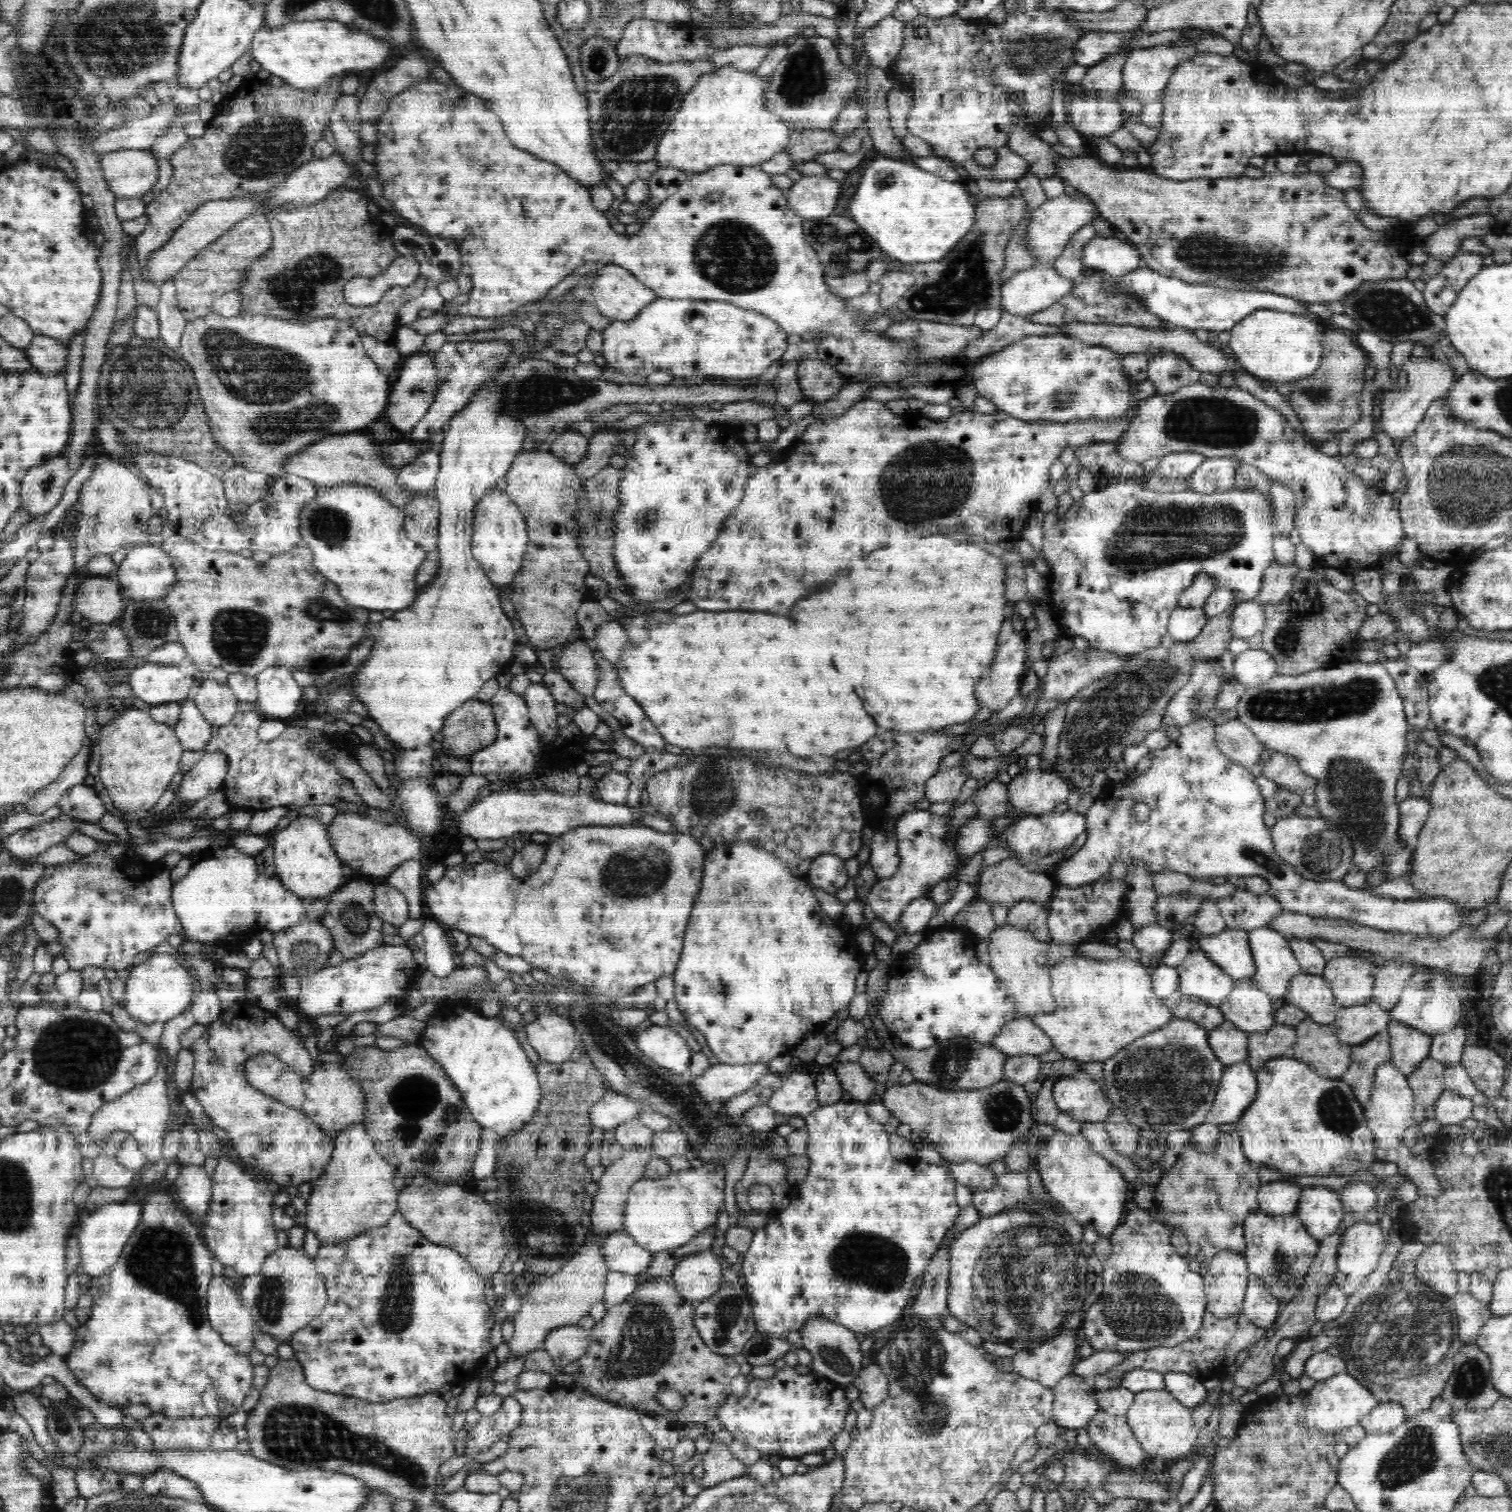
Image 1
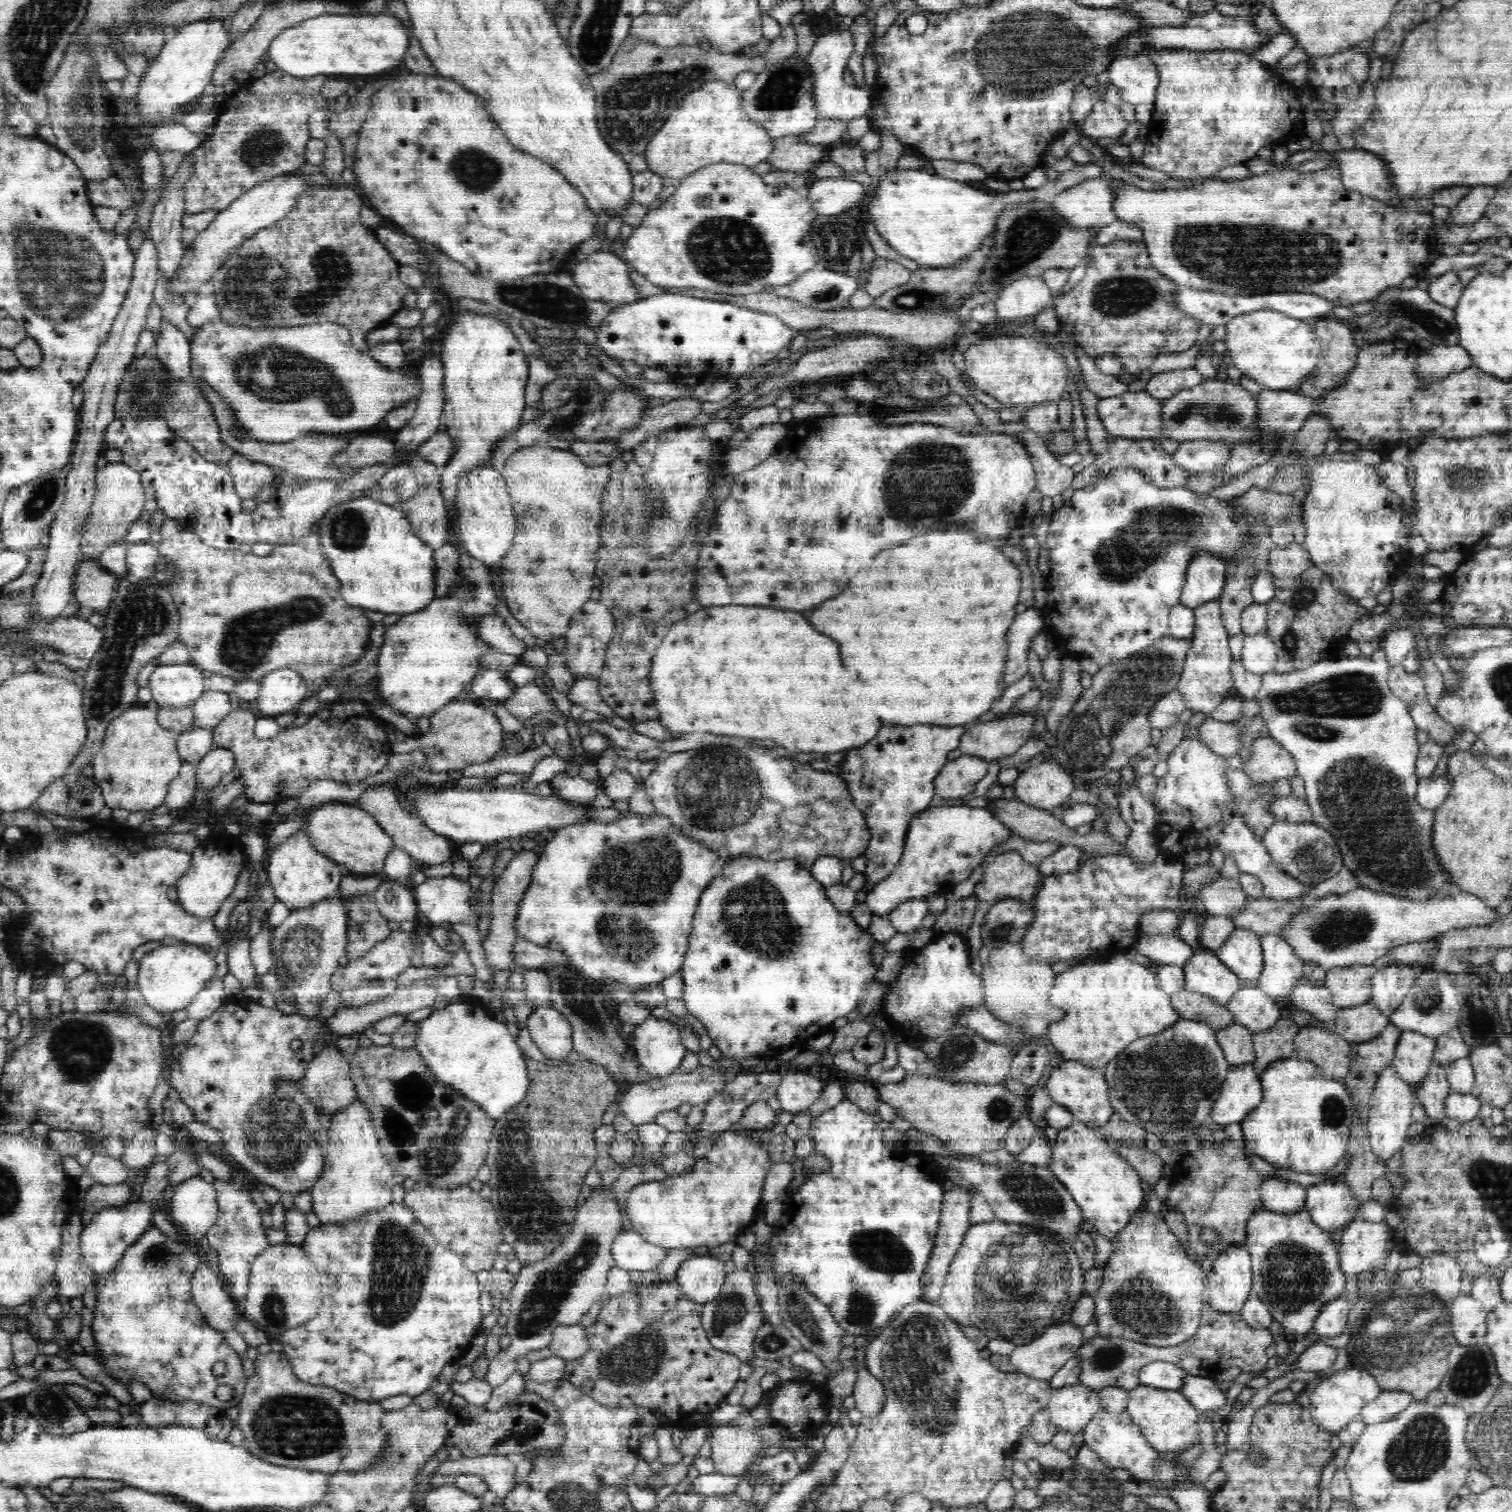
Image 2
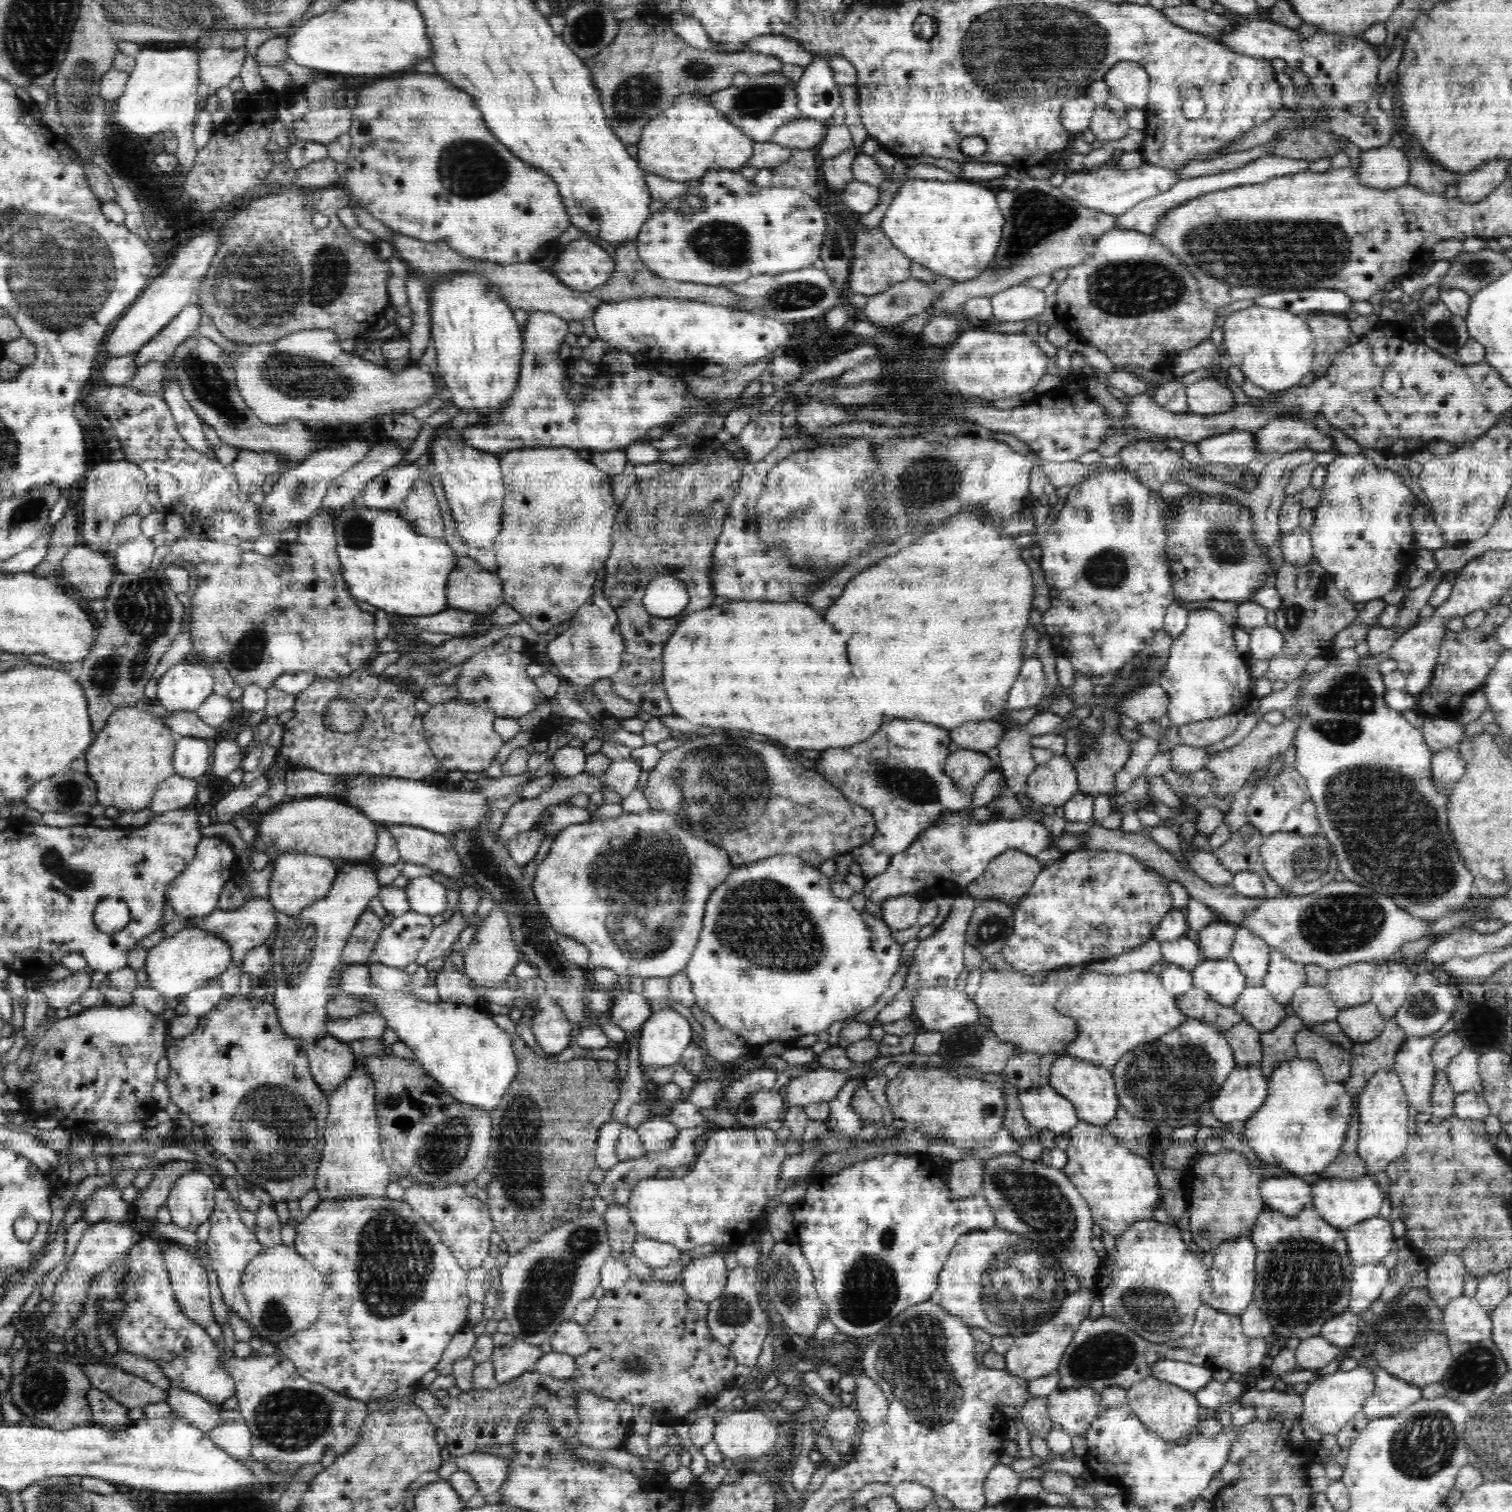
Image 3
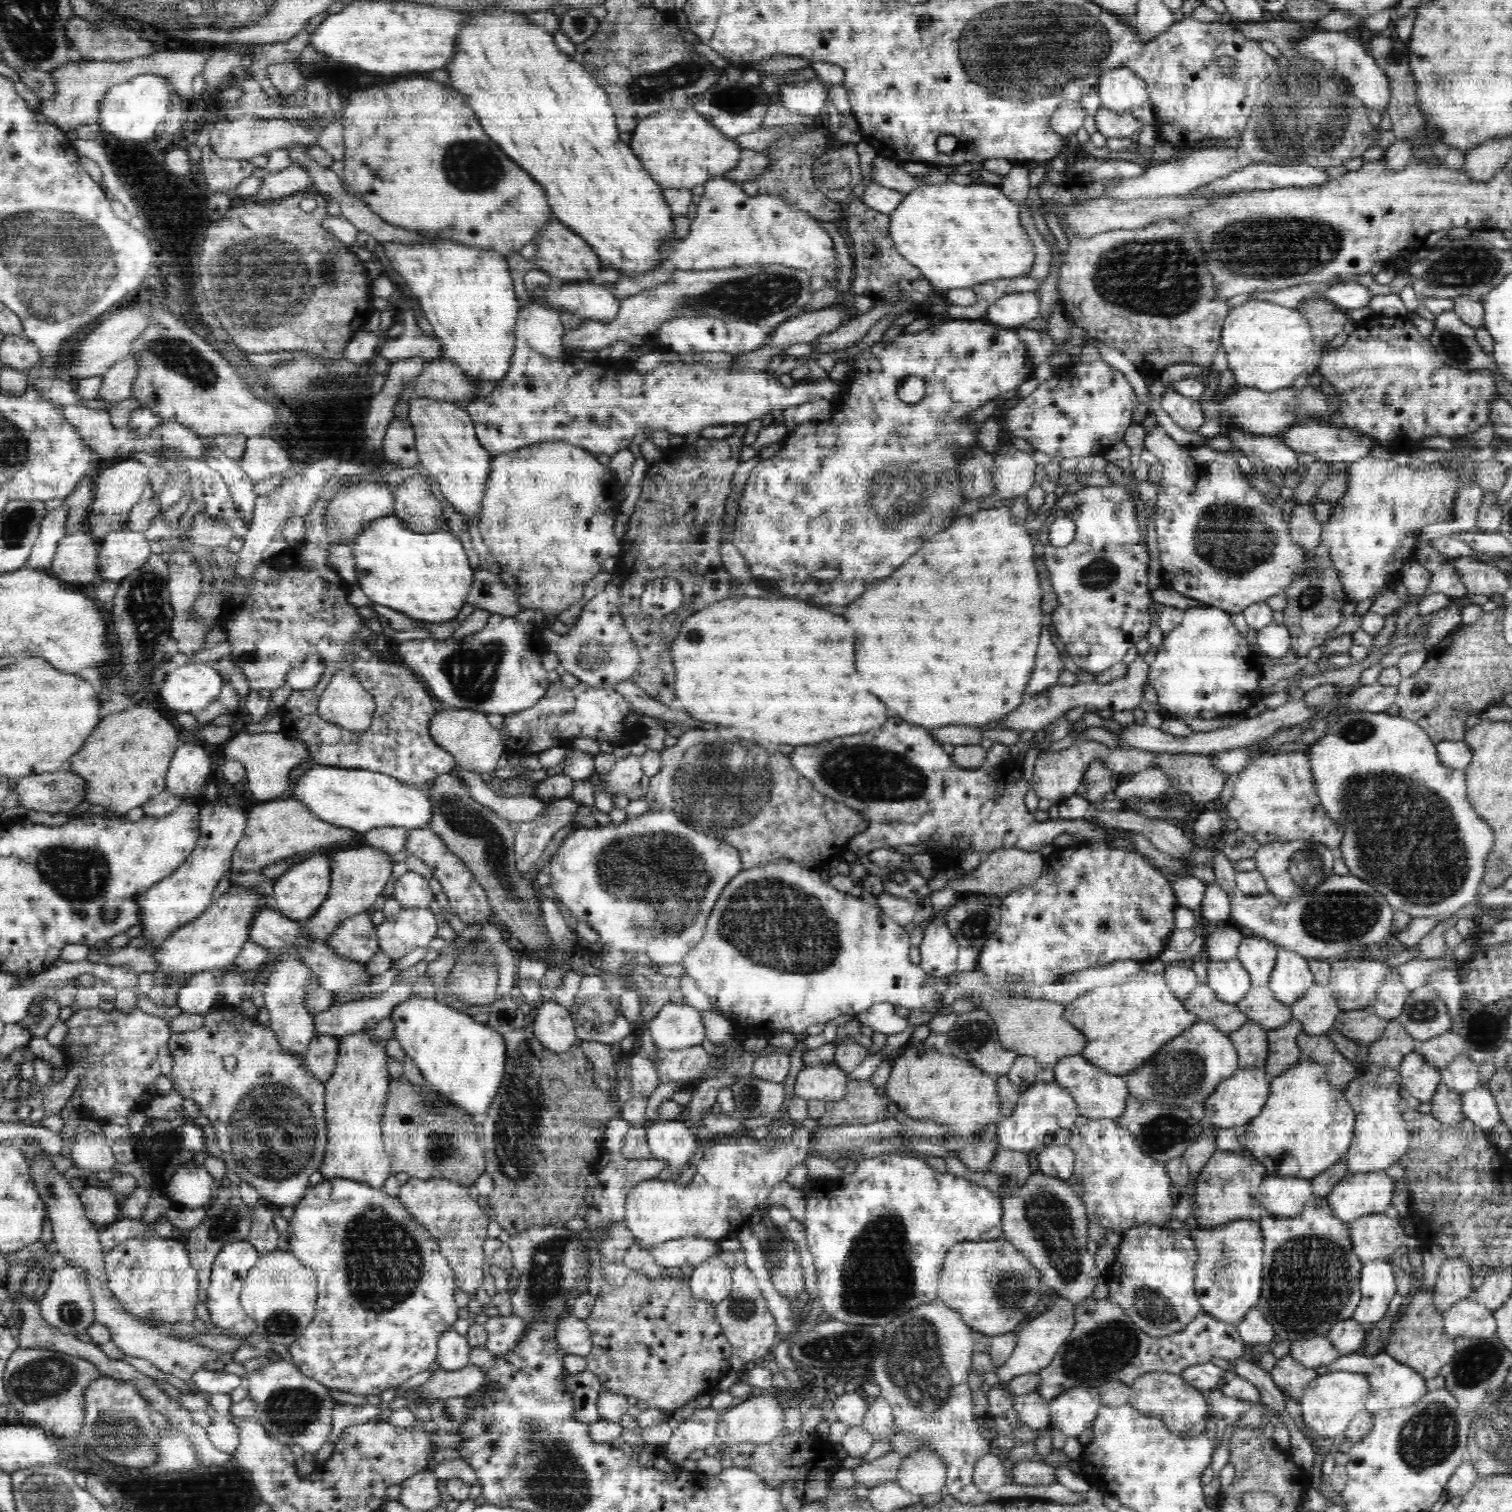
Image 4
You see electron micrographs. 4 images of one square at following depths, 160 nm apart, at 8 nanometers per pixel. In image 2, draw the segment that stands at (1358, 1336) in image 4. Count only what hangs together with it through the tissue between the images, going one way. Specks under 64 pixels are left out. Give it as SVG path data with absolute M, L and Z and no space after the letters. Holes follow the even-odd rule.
M1344 1294L1326 1302L1313 1322L1314 1332L1320 1336L1339 1336L1346 1326L1350 1308Z

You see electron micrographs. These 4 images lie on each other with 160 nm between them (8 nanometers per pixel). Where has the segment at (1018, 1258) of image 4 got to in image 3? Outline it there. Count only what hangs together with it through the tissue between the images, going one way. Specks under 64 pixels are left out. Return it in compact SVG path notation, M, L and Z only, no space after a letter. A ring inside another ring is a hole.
M998 1226L987 1232L975 1231L968 1235L963 1235L954 1246L952 1252L950 1252L942 1270L939 1272L938 1284L931 1300L937 1302L952 1316L959 1316L971 1328L983 1328L993 1336L1012 1334L1016 1338L1019 1334L1024 1334L1029 1328L1034 1328L1034 1324L1038 1324L1045 1316L1050 1316L1062 1304L1064 1297L1071 1295L1062 1286L1063 1272L1059 1268L1054 1270L1052 1268L1052 1266L1055 1266L1054 1264L1046 1264L1046 1258L1049 1258L1049 1255L1040 1250L1039 1247L1036 1247L1035 1244L1032 1244L1028 1238L1005 1231Z

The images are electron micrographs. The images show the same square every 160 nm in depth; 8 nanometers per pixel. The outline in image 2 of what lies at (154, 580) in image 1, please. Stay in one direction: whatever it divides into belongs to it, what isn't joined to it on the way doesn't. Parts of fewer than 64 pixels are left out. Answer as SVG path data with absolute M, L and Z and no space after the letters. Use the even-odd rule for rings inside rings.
M150 541L130 545L127 548L127 576L133 580L151 578L156 571L159 551Z

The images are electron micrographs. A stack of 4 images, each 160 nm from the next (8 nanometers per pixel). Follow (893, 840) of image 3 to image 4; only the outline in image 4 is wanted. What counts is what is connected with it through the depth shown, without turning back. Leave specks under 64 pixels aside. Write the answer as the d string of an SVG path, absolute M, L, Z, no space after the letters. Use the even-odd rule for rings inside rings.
M890 718L882 728L874 728L874 732L866 732L864 736L842 736L820 744L798 746L792 754L792 764L802 776L812 782L816 791L836 802L844 803L868 818L869 827L847 842L857 860L862 856L869 856L877 848L893 849L902 844L920 844L930 840L936 840L934 852L946 846L968 850L970 844L978 852L1007 849L1008 846L1028 852L1046 852L1052 847L1053 840L1064 833L1071 838L1084 838L1093 842L1116 838L1111 833L1093 827L1085 819L1071 821L1046 818L1046 821L1036 821L1024 805L1024 796L1030 790L1030 783L1022 777L1023 772L992 768L988 763L984 764L984 774L962 772L952 756L944 752L942 745L936 742L927 728L908 724L902 718Z

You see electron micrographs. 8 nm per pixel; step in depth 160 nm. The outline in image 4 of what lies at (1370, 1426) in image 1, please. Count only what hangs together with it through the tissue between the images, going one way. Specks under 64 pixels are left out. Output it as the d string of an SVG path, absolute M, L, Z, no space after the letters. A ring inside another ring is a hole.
M1383 1350L1376 1355L1369 1356L1364 1355L1362 1351L1347 1354L1346 1356L1340 1355L1333 1363L1314 1369L1317 1375L1324 1375L1336 1370L1348 1370L1368 1377L1371 1393L1365 1402L1365 1410L1372 1414L1384 1408L1407 1407L1416 1404L1428 1392L1426 1379L1421 1374L1418 1374L1413 1368L1398 1362Z

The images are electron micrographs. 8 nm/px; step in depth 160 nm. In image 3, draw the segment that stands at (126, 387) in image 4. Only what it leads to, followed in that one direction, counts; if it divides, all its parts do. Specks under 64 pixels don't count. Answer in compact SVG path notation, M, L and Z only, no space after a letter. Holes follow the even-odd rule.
M196 300L185 306L154 338L139 348L136 369L151 360L166 361L180 341L197 334L203 313Z

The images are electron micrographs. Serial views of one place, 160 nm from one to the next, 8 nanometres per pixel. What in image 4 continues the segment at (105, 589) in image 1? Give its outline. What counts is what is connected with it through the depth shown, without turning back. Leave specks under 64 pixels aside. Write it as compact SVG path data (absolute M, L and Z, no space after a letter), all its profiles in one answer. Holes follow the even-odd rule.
M76 530L59 541L49 573L66 583L84 584L98 576L98 543L91 534Z

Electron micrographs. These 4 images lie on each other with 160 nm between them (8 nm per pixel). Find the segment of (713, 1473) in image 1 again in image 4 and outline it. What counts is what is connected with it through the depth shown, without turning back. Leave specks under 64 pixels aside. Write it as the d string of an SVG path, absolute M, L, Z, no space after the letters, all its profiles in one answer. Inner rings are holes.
M768 1394L750 1398L738 1406L728 1408L721 1412L720 1420L717 1428L717 1442L725 1448L732 1445L738 1445L743 1441L755 1442L762 1445L763 1443L774 1441L782 1433L785 1427L784 1407L774 1398L770 1398Z

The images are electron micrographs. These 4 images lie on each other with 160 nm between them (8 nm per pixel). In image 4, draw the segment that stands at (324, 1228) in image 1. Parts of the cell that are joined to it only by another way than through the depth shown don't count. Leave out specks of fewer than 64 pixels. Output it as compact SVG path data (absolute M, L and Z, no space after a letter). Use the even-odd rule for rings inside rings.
M372 1031L341 1037L334 1072L324 1084L327 1147L319 1164L324 1180L349 1177L382 1189L391 1164L383 1145L381 1120L389 1102L389 1080L386 1049Z

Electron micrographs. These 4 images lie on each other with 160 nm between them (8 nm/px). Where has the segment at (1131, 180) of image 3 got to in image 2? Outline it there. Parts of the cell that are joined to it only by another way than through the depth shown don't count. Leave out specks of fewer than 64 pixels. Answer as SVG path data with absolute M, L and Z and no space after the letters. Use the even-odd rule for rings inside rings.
M1106 175L1086 179L1057 194L1052 207L1076 227L1108 226L1117 220L1114 200L1118 196L1118 182Z

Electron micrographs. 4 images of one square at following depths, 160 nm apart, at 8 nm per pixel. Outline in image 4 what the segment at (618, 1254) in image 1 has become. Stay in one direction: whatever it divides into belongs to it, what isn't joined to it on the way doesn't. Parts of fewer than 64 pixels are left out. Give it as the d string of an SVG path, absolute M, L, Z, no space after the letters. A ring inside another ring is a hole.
M685 1237L670 1240L668 1243L646 1248L659 1264L670 1269L684 1265L697 1266L712 1256L718 1256L721 1240L706 1237Z

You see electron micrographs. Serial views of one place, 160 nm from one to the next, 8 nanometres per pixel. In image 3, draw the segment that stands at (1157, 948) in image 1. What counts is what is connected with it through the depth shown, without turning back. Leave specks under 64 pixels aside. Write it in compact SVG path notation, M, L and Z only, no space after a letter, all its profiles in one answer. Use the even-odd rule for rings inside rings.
M1186 935L1173 941L1163 942L1161 950L1165 965L1184 967L1188 972L1194 970L1204 959L1199 944L1188 939Z

